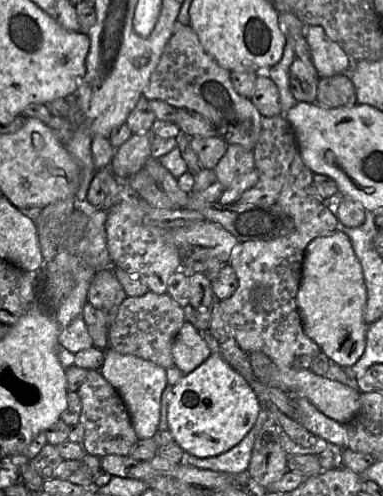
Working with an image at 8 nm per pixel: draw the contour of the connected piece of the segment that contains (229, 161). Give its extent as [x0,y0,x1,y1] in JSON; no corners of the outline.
[213,144,255,188]

